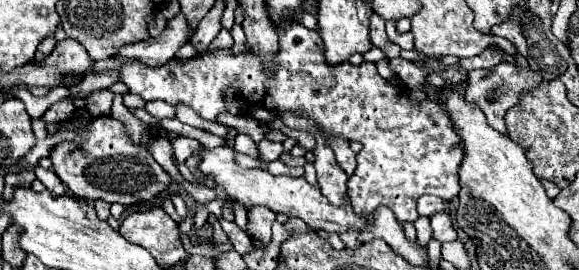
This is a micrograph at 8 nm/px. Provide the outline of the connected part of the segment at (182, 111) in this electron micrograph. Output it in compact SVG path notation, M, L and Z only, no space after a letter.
M175 106L175 118L183 124L189 124L193 128L199 128L199 130L205 130L205 132L211 132L211 122L209 120L201 120L201 116L197 116L189 106Z

